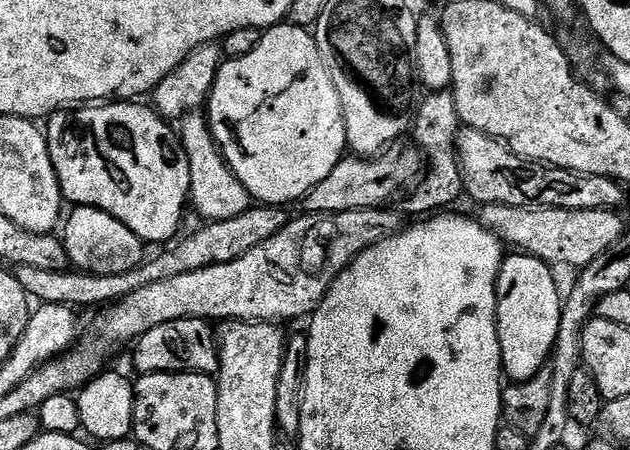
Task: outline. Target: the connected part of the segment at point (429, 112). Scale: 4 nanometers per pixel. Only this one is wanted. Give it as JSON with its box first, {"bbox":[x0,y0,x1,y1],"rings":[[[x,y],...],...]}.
{"bbox":[402,91,464,219],"rings":[[[449,91],[428,92],[419,102],[413,126],[413,141],[425,154],[425,176],[422,178],[423,193],[415,193],[404,203],[402,212],[412,213],[419,219],[436,211],[447,211],[460,196],[464,196],[463,176],[459,166],[459,152],[455,150],[455,140],[459,138],[461,122],[453,95]]]}

